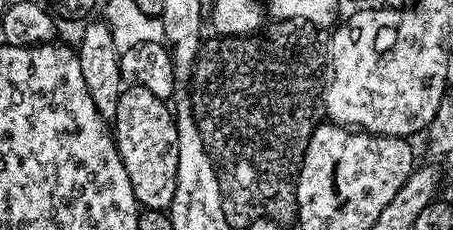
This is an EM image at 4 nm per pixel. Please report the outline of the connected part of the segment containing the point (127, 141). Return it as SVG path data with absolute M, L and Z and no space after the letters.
M127 85L116 104L112 133L139 207L169 211L176 196L178 129L174 119L171 107L143 86Z

